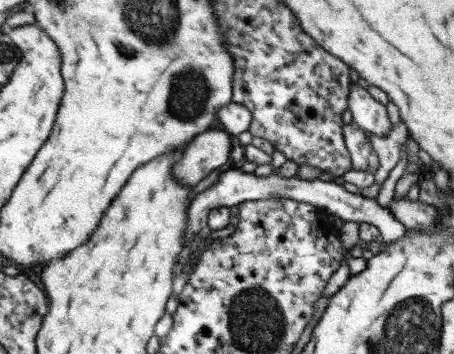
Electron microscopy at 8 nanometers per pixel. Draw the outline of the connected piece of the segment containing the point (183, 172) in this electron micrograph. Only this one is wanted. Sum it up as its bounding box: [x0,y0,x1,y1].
[172,126,230,186]

